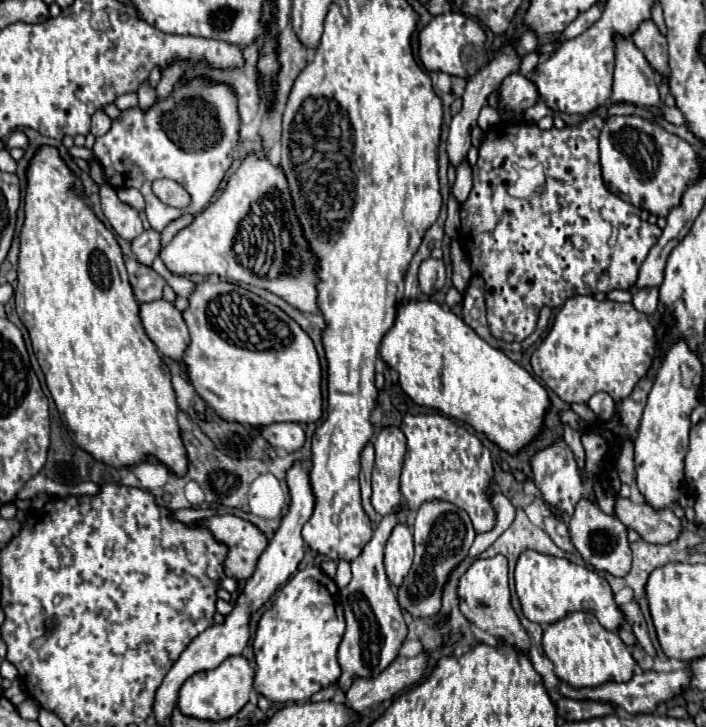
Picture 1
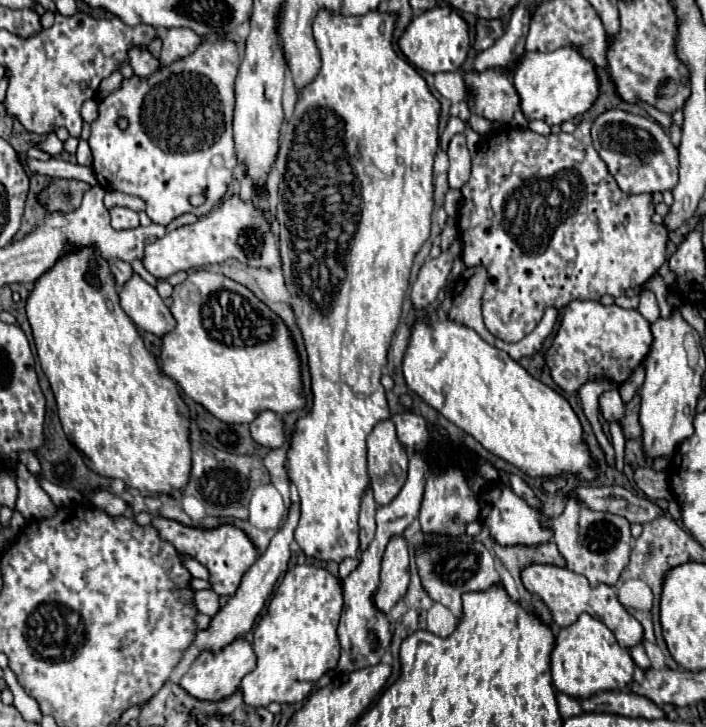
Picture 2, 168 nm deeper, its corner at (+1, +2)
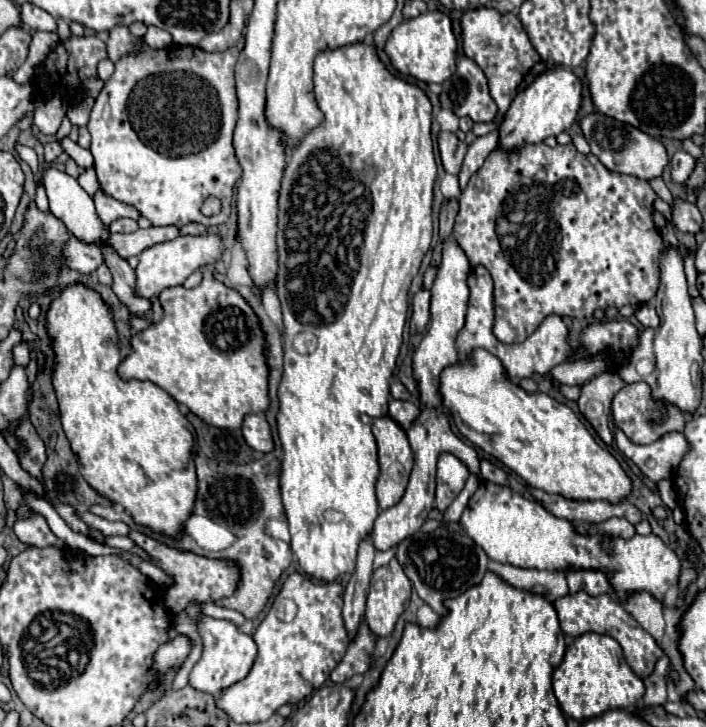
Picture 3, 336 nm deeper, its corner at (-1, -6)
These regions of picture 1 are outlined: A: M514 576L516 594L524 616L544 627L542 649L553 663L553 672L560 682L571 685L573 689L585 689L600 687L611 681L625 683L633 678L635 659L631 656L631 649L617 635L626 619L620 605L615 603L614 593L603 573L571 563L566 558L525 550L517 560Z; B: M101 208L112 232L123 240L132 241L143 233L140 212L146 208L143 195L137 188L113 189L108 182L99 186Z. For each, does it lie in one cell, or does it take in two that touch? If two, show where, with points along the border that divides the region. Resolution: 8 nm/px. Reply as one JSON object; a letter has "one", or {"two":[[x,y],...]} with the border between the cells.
{"A":{"two":[[544,627],[574,610],[584,609],[588,610],[605,628],[616,632]]},"B":{"two":[[116,190],[116,195],[123,202],[139,212]]}}

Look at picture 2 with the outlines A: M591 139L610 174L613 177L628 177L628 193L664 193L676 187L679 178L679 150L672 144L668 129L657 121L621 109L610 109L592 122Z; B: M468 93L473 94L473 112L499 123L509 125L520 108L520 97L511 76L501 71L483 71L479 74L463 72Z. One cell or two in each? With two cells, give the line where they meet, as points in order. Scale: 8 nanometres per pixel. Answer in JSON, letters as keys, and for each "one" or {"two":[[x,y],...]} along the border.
{"A":"one","B":"one"}

